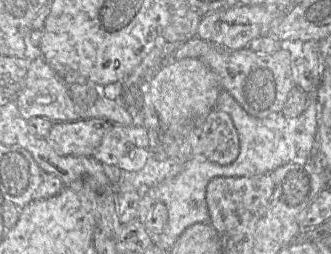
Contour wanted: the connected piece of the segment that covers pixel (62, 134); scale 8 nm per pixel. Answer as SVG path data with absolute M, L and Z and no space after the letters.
M99 118L55 122L47 139L59 154L92 156L111 126L112 123Z

